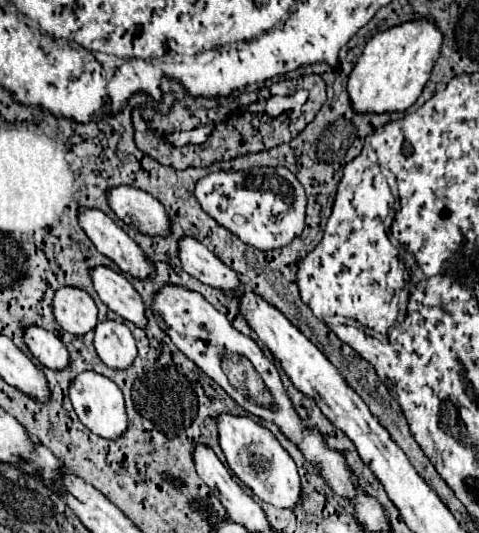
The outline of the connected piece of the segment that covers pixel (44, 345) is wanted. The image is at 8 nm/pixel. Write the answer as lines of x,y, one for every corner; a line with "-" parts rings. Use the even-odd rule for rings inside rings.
29,327
25,331
25,343
29,347
29,351
41,361
41,365
45,365
47,369
67,369
69,367
69,351
67,347
49,331
41,329
41,327

